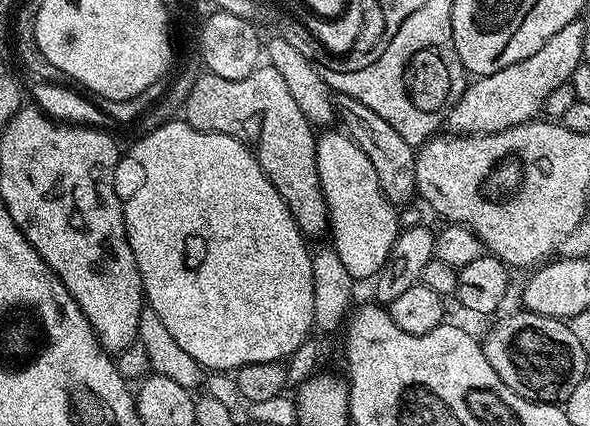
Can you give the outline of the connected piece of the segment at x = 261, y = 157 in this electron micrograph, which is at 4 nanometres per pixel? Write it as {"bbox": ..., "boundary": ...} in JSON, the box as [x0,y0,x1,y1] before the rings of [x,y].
{"bbox":[182,64,329,239],"boundary":[[[261,64],[250,75],[246,75],[246,79],[222,79],[213,73],[201,72],[189,97],[184,101],[182,117],[198,131],[230,135],[249,146],[255,153],[256,161],[262,167],[262,171],[278,191],[278,195],[282,195],[286,207],[294,215],[305,238],[313,239],[312,237],[318,236],[322,231],[324,233],[329,228],[327,203],[323,201],[323,191],[320,189],[316,166],[317,134],[313,125],[306,119],[306,115],[302,115],[302,107],[294,103],[290,90],[282,80],[282,75],[278,75],[278,71],[271,65]]]}

